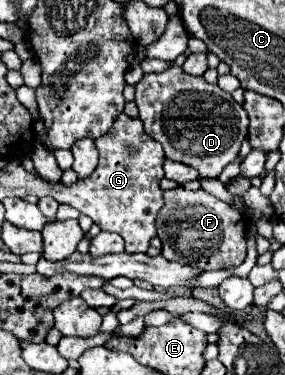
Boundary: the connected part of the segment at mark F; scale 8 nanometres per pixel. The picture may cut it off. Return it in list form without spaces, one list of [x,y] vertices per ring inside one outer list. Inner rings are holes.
[[[183,186],[165,190],[165,206],[157,212],[155,226],[157,238],[163,242],[161,254],[185,266],[199,270],[237,268],[247,256],[247,218],[243,212],[233,210],[223,200],[207,194],[203,188],[197,192],[185,190]]]

